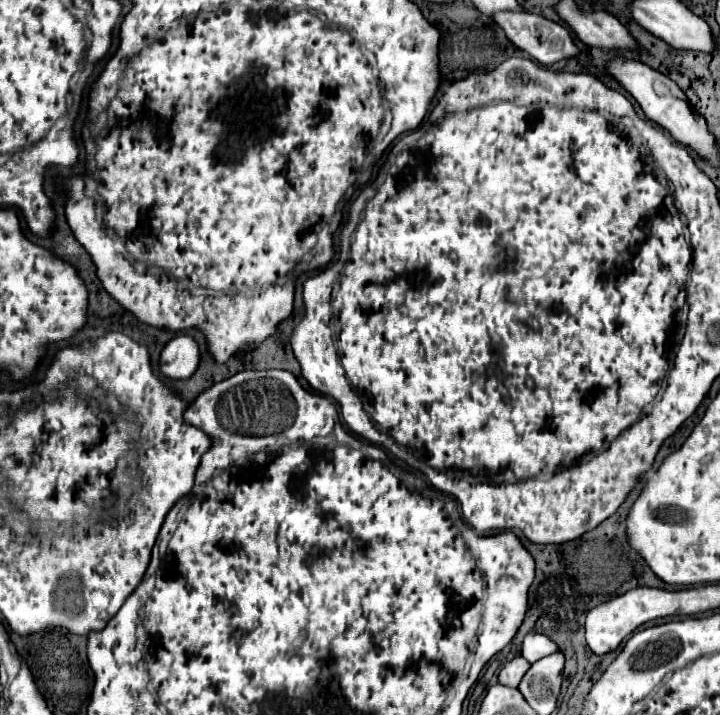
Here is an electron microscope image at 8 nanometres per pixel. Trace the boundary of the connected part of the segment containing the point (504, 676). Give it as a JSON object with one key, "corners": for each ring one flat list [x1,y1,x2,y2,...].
{"corners":[[514,657,510,663,506,663,498,675,500,683,506,687,518,687,522,677,526,675,526,671,530,669,530,663,524,657]]}

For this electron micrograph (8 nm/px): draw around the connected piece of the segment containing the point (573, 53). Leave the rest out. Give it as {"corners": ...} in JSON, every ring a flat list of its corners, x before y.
{"corners":[[500,13,500,15,494,15,494,21,500,23,500,27,504,29,506,37,522,51,526,51,532,59,536,59,538,63,542,65,554,65,558,61,564,61,564,59,576,59,580,55,570,31,560,25,560,23,554,23,550,19,544,19,540,15,534,15,534,13]]}

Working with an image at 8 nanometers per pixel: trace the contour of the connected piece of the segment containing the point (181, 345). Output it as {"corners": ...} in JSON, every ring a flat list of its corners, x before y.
{"corners":[[178,335,164,347,158,365,164,377,174,381,184,381,192,377,192,373,198,367,198,361,200,353,196,341,188,335]]}

